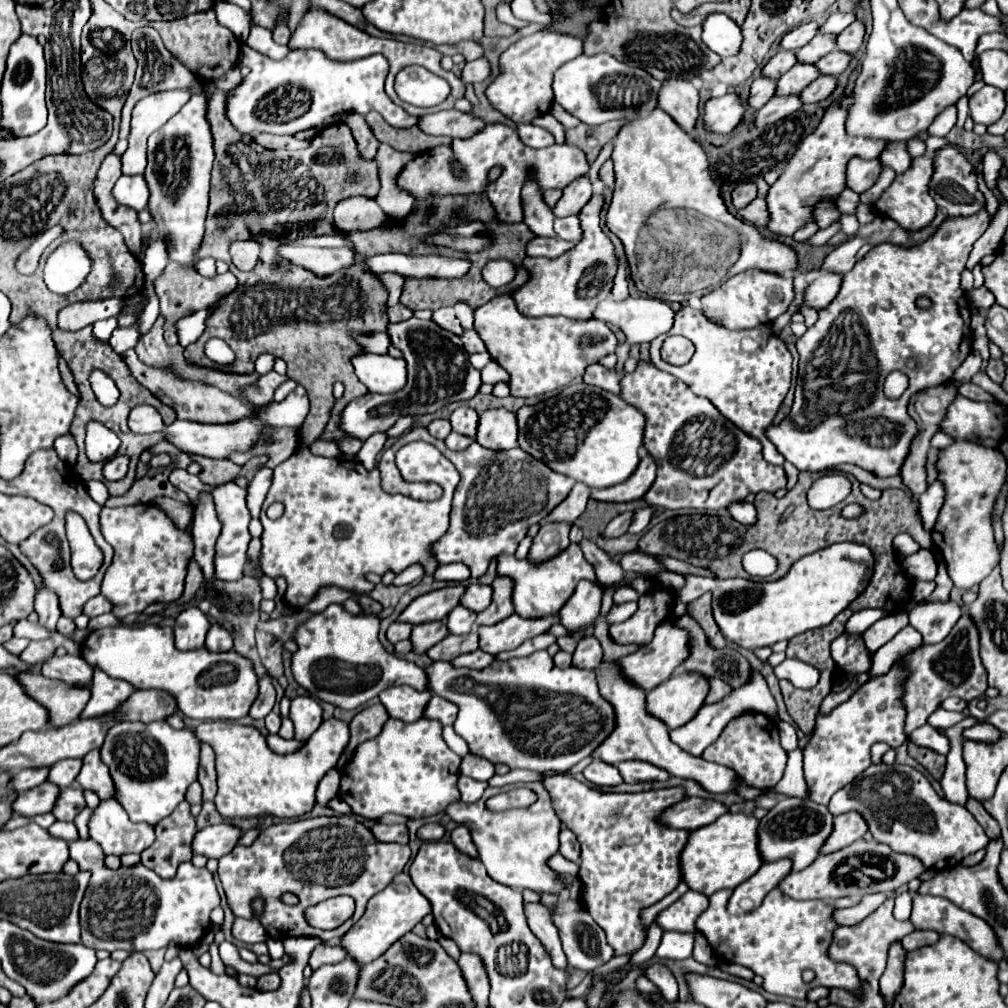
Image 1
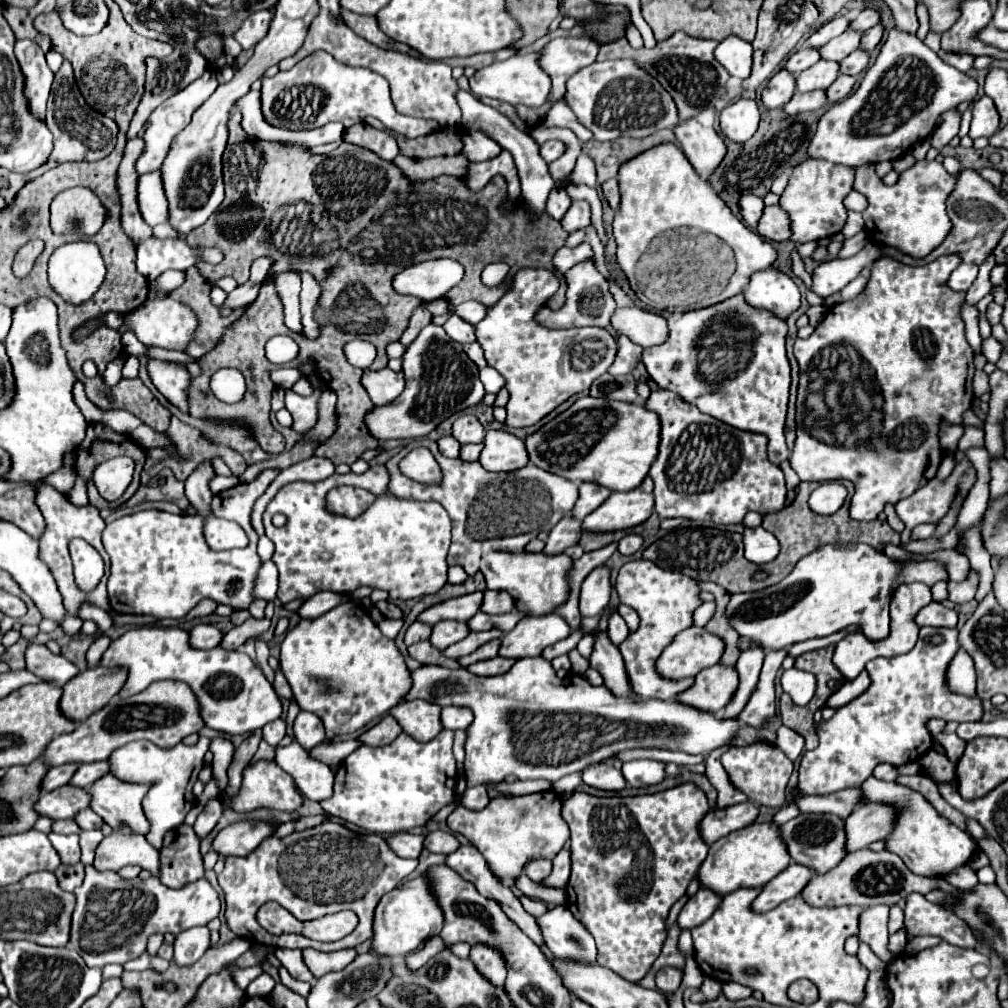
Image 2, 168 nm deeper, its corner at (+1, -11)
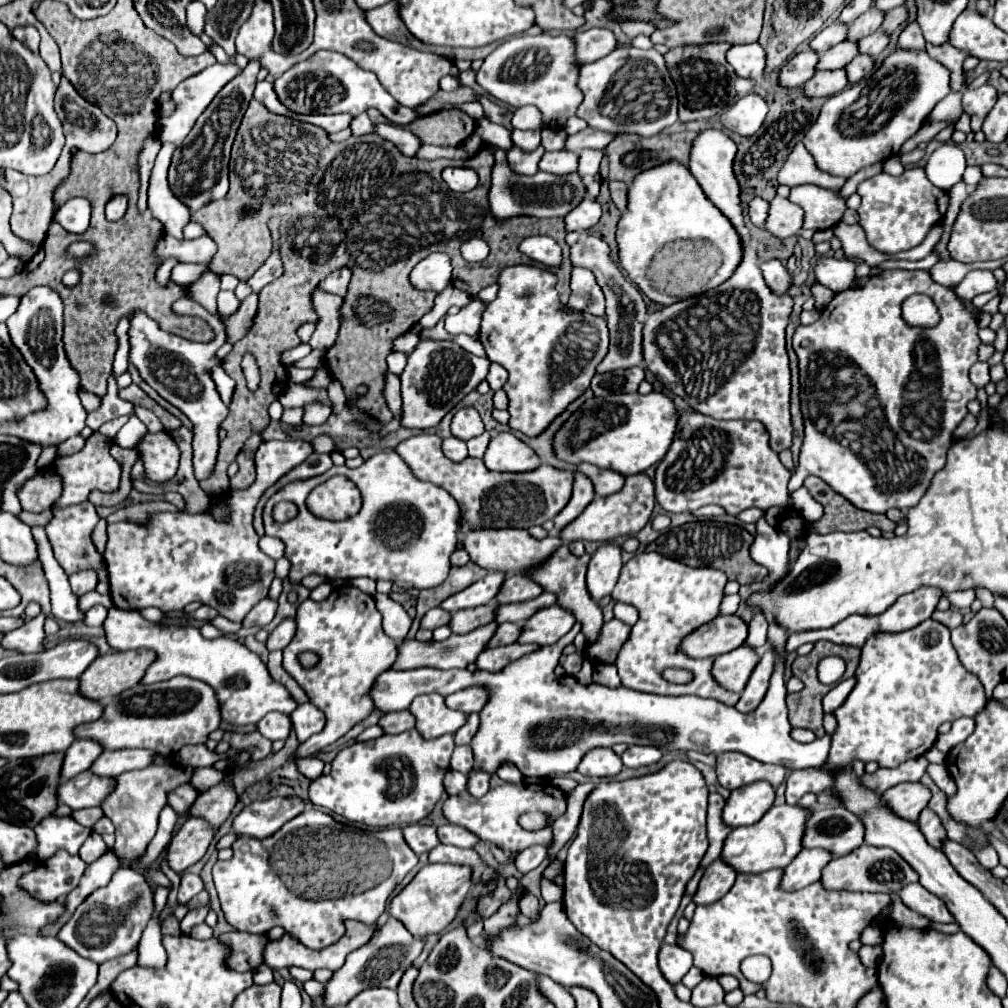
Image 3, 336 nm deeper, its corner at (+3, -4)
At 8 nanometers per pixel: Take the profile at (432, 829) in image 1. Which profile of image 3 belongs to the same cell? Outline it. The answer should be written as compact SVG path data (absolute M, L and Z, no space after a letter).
M454 824L440 826L438 836L440 836L440 842L452 844L452 846L458 846L458 848L474 848L480 842L478 836L464 830L462 826L454 826Z

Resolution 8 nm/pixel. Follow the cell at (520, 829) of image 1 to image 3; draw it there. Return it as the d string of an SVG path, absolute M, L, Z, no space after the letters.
M542 782L542 784L502 784L498 788L492 788L486 796L482 798L474 798L468 792L462 792L458 796L448 796L444 800L442 806L442 814L448 822L458 824L470 832L474 832L480 840L484 842L492 842L496 846L500 846L504 852L522 852L528 846L534 844L542 844L542 846L550 846L552 842L552 820L548 828L542 828L540 832L526 832L524 828L520 828L518 824L518 816L522 812L528 810L542 810L548 812L552 816L552 820L556 820L556 816L562 816L566 812L566 794L552 786L550 782Z

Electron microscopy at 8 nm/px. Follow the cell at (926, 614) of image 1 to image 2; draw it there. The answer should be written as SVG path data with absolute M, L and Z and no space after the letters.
M920 627L918 643L912 651L896 657L876 657L866 663L866 671L870 673L872 685L860 697L850 701L848 705L840 707L832 719L820 721L816 725L818 733L818 747L806 751L800 761L798 769L798 789L806 795L828 795L848 787L860 787L874 771L878 763L892 763L894 767L916 761L932 747L932 737L926 731L926 719L940 717L944 721L980 721L982 717L982 701L978 697L962 697L948 691L944 683L946 667L954 653L958 651L958 629L956 627Z

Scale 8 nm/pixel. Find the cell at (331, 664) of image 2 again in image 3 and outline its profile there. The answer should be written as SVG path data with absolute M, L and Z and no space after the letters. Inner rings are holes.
M350 584L336 586L334 592L322 602L314 602L310 598L304 600L298 606L296 622L296 636L288 648L284 648L284 670L306 690L310 702L326 714L326 728L314 734L308 742L300 744L292 754L292 760L314 756L316 752L334 744L374 710L372 700L368 700L368 688L372 688L372 680L376 680L380 672L390 670L396 660L398 644L384 634L382 616L376 610L374 598ZM306 650L320 656L316 668L306 670L300 666L298 654Z

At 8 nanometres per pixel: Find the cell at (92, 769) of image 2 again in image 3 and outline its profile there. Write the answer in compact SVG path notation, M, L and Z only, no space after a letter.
M124 748L114 752L104 750L100 754L100 760L92 764L90 772L96 772L100 776L120 776L136 768L146 768L154 764L156 758L158 758L158 752L154 750L138 750L138 748Z

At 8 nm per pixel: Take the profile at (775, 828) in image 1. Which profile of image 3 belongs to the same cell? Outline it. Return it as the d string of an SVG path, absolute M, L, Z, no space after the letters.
M824 806L808 818L802 844L804 848L824 848L834 856L844 856L864 844L864 824L840 806Z

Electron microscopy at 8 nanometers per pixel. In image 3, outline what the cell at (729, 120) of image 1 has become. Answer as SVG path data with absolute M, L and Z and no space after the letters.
M748 94L728 106L726 112L720 116L720 122L724 124L724 128L740 136L752 136L762 126L766 114L768 104L764 102L764 98L760 98L758 94Z

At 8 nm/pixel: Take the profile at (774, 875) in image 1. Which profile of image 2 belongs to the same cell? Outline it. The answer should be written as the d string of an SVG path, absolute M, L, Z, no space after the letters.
M788 865L782 873L778 873L772 881L768 881L760 895L752 901L750 909L754 913L766 913L770 909L774 909L778 903L786 901L786 899L792 899L796 897L802 887L810 881L812 877L812 871L808 867L802 867L802 865Z

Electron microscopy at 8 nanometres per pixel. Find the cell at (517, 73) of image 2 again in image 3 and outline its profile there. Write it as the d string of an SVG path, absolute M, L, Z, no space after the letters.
M538 34L538 36L516 36L506 40L504 44L500 44L482 64L482 68L478 70L478 84L488 90L494 98L510 104L512 108L520 108L520 106L536 106L542 112L542 122L544 128L550 130L562 130L566 126L566 120L570 116L576 114L584 94L578 88L578 70L580 64L576 60L576 42L572 36L560 34L560 36L550 36L550 34Z

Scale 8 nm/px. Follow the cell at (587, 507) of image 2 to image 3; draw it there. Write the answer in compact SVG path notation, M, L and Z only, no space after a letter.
M580 464L578 470L584 472L596 484L598 496L608 496L612 492L618 492L626 480L620 472L614 472L610 468L596 468L594 464Z

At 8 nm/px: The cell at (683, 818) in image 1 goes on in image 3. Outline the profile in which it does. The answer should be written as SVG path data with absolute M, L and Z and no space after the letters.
M766 780L748 784L730 794L722 818L730 828L756 824L772 808L774 798L776 798L776 790Z

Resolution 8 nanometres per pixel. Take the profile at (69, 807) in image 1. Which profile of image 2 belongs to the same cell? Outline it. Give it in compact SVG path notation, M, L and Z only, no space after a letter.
M90 807L78 811L74 821L78 823L80 829L100 829L100 825L102 825L102 819L98 819L98 815L94 815L94 811Z

